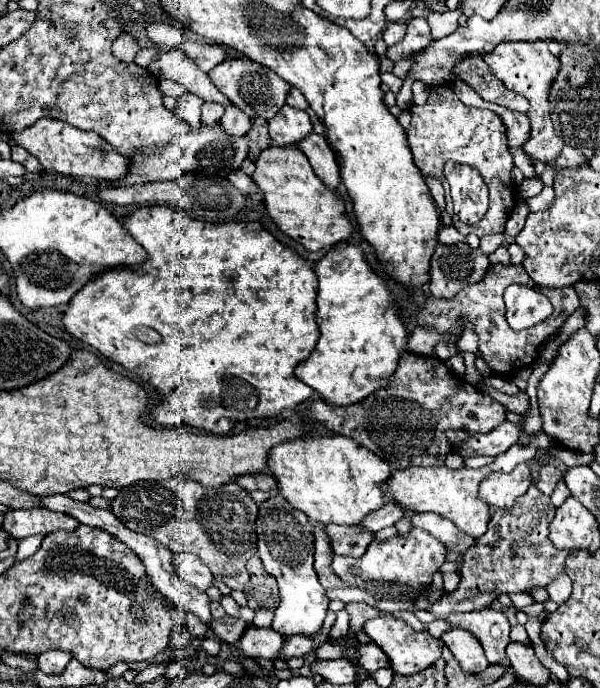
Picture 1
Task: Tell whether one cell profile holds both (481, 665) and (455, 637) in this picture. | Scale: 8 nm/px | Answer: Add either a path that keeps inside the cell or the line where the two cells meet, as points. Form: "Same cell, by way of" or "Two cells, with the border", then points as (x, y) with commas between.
Same cell, by way of (470, 651)

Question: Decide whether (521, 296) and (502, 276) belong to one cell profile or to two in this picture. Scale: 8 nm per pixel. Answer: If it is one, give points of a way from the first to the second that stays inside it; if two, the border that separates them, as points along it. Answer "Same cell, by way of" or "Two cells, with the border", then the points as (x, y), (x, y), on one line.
Two cells, with the border (537, 287), (532, 288), (512, 284), (505, 289), (506, 318), (514, 330), (528, 329), (545, 322), (552, 315), (552, 303), (538, 288)

